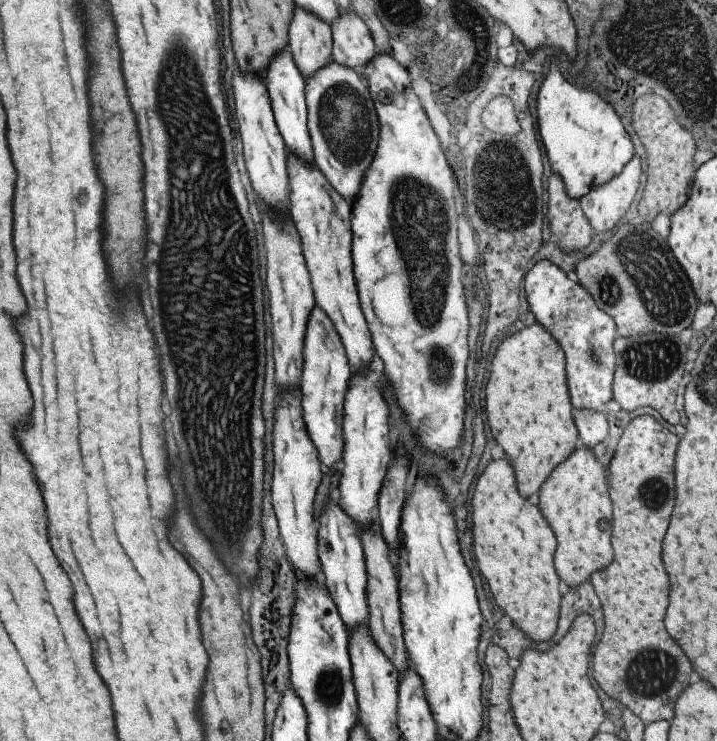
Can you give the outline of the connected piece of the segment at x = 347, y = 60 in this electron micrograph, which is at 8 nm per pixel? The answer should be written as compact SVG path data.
M352 9L331 22L332 60L347 68L359 68L371 62L375 48L367 25Z

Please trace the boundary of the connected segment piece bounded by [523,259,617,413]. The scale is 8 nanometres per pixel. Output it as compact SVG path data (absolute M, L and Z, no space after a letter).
M543 259L529 268L523 278L523 292L525 292L528 312L533 314L535 322L543 326L553 336L553 340L563 348L567 392L571 396L573 410L576 411L579 408L579 410L603 413L605 403L613 398L611 386L613 386L616 361L613 338L617 336L613 320L596 305L588 290L585 290L579 283L569 280L561 269L548 260Z

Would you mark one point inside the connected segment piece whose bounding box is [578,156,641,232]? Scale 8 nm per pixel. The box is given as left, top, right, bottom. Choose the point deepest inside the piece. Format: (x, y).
(604, 206)

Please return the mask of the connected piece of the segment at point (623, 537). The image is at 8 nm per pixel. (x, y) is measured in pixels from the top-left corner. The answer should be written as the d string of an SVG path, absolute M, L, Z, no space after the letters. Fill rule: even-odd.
M639 415L633 418L627 426L623 429L617 444L615 445L614 452L611 454L609 460L605 462L605 471L607 479L607 494L609 495L612 506L612 519L611 519L611 534L610 544L613 550L613 562L599 570L599 572L593 572L591 574L591 586L601 602L601 608L603 608L603 614L605 614L605 624L603 624L603 634L599 638L595 650L593 650L593 656L591 656L591 676L597 684L597 689L605 693L605 696L612 698L615 702L619 702L621 707L630 710L637 718L640 718L644 724L655 722L659 720L671 720L673 716L673 698L683 690L683 686L687 686L689 682L689 674L691 674L691 666L689 666L689 660L685 658L685 654L681 652L681 648L669 638L669 634L665 632L663 628L663 614L665 614L665 608L667 608L667 574L663 570L663 564L661 564L661 538L665 534L665 528L667 528L667 518L671 514L671 508L673 508L673 452L675 452L675 446L677 446L677 436L673 432L663 428L661 424L658 424L653 417L649 415Z

